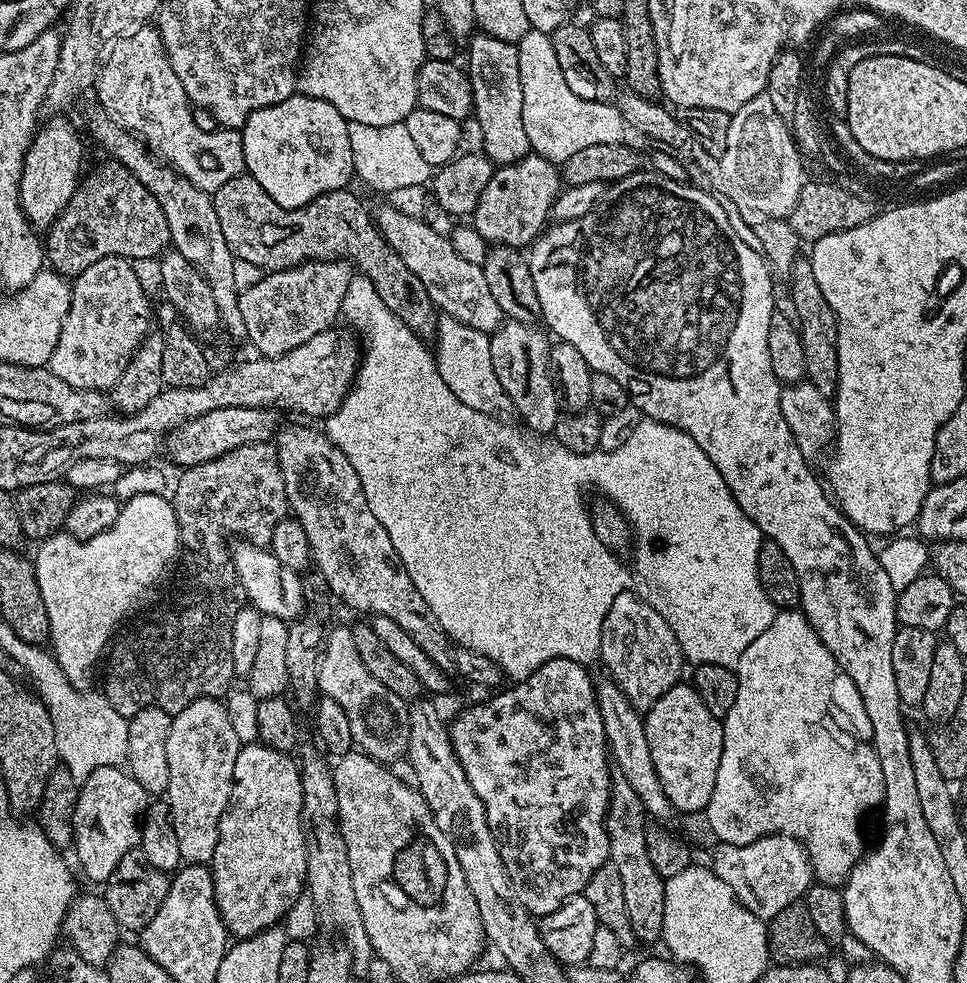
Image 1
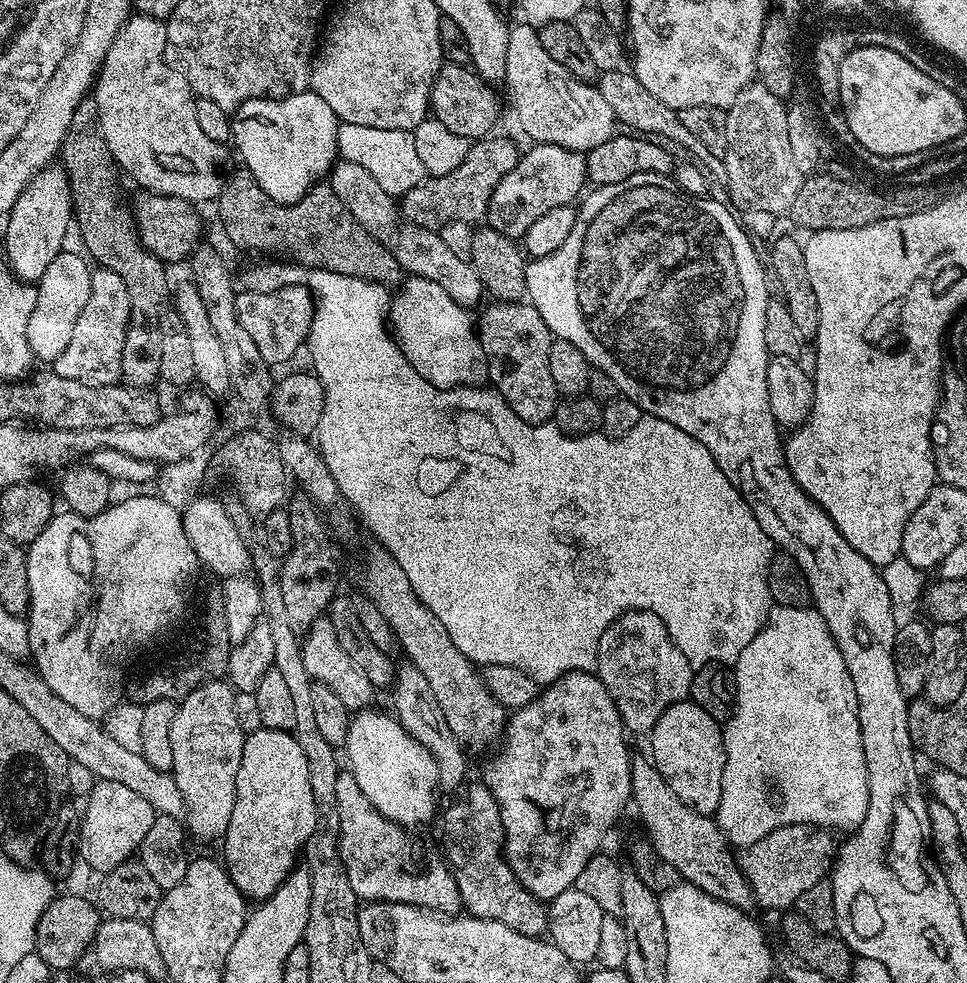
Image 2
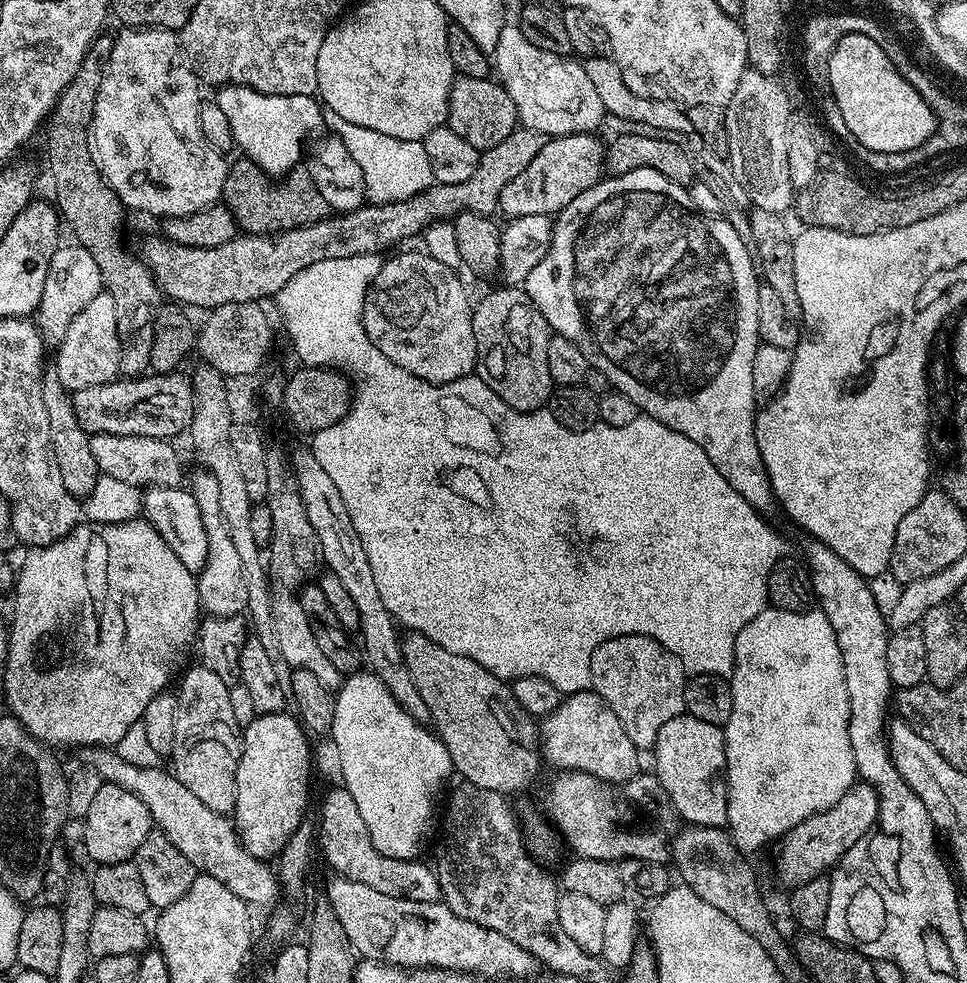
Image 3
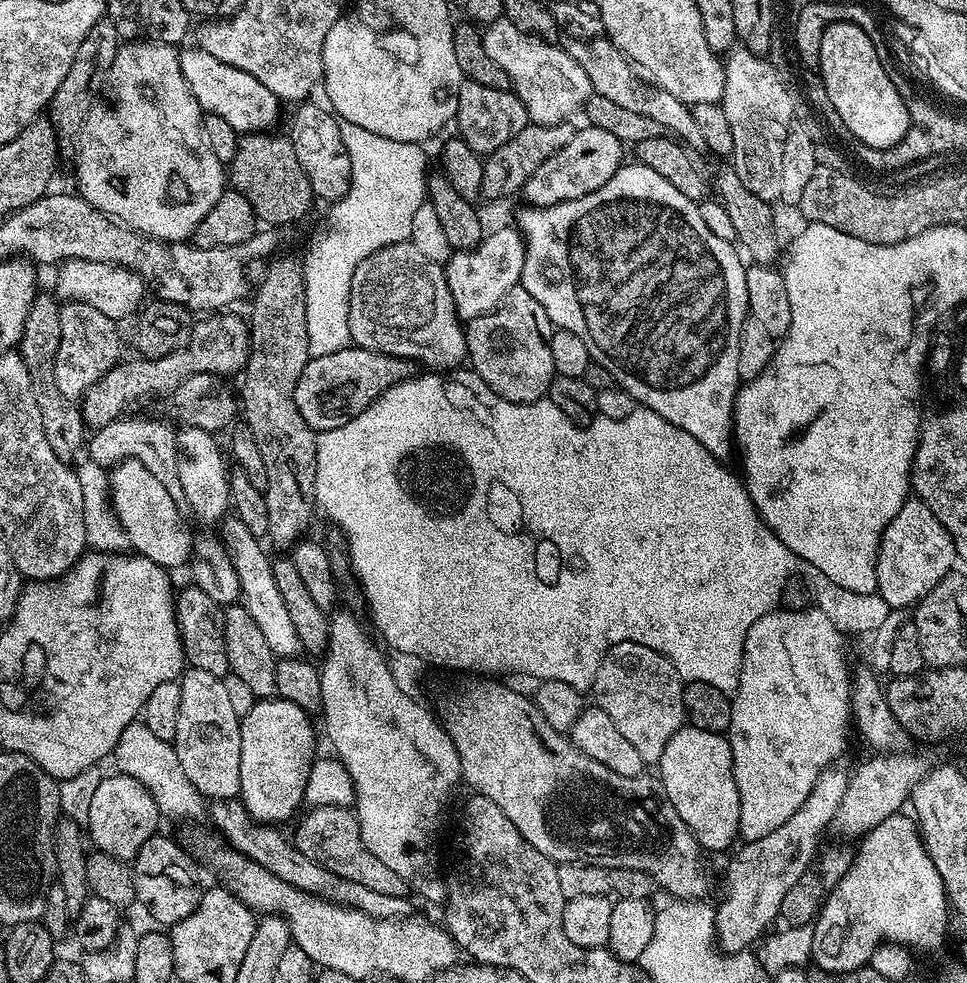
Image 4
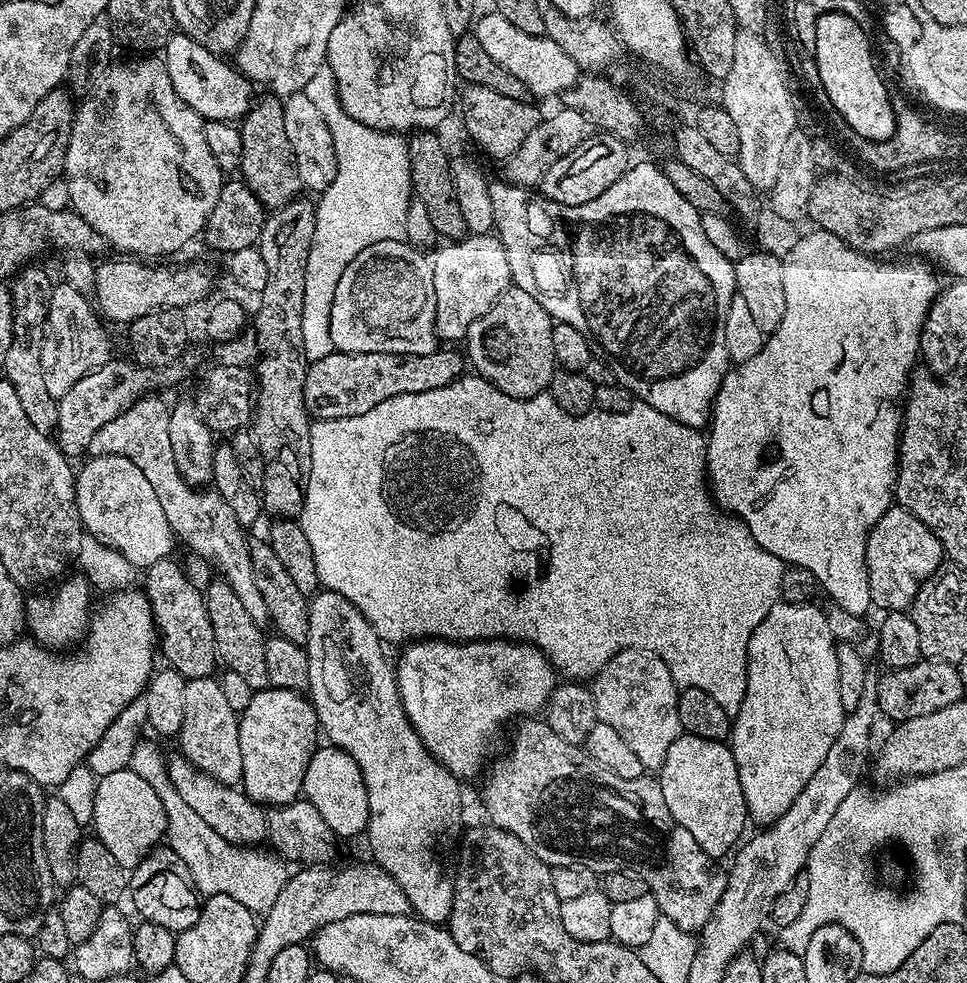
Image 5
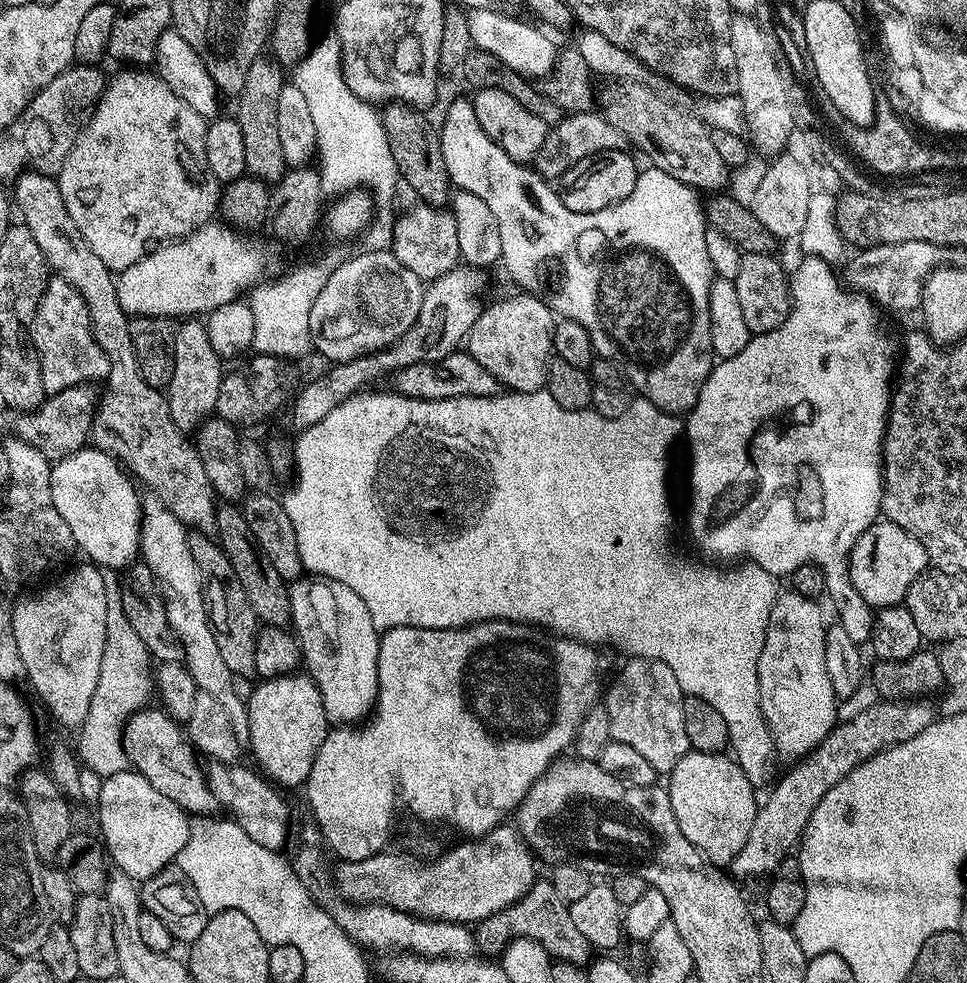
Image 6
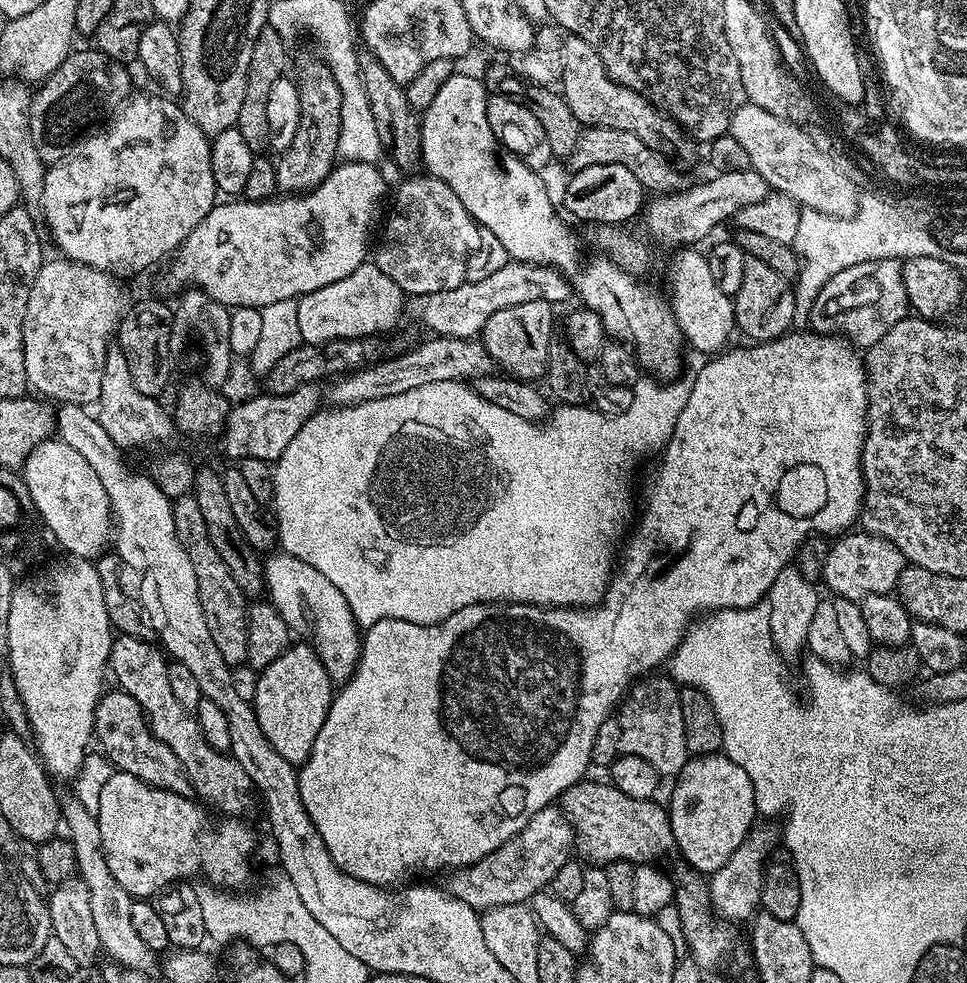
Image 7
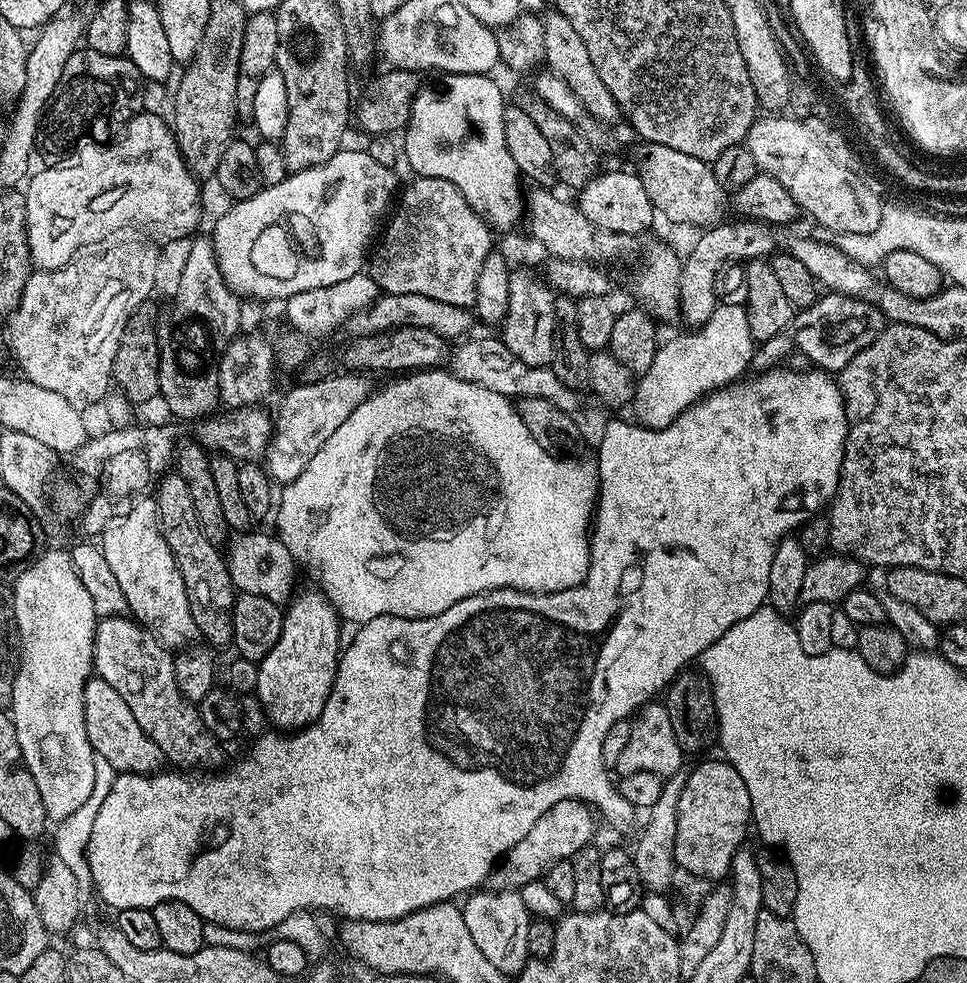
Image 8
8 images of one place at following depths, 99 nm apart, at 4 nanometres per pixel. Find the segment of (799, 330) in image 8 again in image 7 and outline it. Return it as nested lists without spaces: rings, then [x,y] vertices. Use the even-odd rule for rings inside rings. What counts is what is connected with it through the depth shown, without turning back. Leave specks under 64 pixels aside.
[[[866,261],[839,271],[823,286],[814,302],[810,328],[821,334],[843,333],[857,349],[867,350],[890,330],[890,326],[898,326],[909,312],[901,261]]]

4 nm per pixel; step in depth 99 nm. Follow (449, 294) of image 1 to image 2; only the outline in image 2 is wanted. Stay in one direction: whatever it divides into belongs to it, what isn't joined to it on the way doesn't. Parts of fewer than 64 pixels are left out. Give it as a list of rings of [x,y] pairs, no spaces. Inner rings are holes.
[[[343,158],[337,159],[330,173],[330,187],[342,206],[346,206],[346,210],[356,219],[358,226],[367,230],[383,248],[388,248],[408,276],[425,276],[430,278],[430,282],[438,282],[438,286],[442,286],[442,290],[446,290],[454,302],[469,310],[475,309],[480,299],[485,299],[484,287],[471,263],[448,250],[439,231],[406,226],[400,215],[397,197],[386,194],[386,190],[378,186],[374,174],[370,174],[366,166]]]

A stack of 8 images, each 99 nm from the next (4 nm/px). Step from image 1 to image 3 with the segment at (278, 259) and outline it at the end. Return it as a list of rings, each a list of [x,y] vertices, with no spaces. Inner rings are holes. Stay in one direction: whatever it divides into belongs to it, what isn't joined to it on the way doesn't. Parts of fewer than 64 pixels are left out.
[[[240,158],[237,164],[233,163],[229,167],[222,203],[234,214],[237,229],[253,236],[270,236],[273,232],[283,232],[285,228],[310,224],[326,208],[322,194],[318,194],[318,186],[314,186],[314,178],[308,173],[307,167],[297,166],[286,178],[277,182],[247,158]]]

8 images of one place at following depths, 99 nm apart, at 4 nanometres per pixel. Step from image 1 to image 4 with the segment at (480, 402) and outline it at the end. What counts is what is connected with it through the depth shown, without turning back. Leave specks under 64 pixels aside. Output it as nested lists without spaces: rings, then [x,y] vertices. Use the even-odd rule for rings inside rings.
[[[405,242],[402,244],[391,244],[385,248],[380,248],[374,254],[370,254],[370,258],[362,260],[352,275],[352,285],[350,286],[350,298],[348,299],[348,335],[351,343],[358,348],[369,348],[375,352],[382,354],[390,354],[398,358],[406,358],[407,360],[415,360],[417,365],[426,367],[428,370],[452,370],[457,366],[455,364],[465,363],[468,343],[464,337],[465,329],[462,327],[462,321],[457,316],[455,310],[455,302],[452,301],[451,292],[447,286],[447,278],[445,269],[441,265],[426,258],[421,251],[416,250],[412,243]]]

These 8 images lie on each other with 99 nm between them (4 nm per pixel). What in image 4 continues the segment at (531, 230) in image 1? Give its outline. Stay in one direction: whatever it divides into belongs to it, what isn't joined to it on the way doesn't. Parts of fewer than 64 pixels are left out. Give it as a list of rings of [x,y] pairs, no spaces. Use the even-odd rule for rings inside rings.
[[[584,126],[581,132],[580,129],[573,131],[570,142],[566,142],[554,158],[546,158],[546,162],[526,178],[522,189],[523,203],[533,208],[549,208],[594,194],[594,190],[606,186],[606,182],[610,182],[625,163],[624,150],[625,145],[607,130]]]

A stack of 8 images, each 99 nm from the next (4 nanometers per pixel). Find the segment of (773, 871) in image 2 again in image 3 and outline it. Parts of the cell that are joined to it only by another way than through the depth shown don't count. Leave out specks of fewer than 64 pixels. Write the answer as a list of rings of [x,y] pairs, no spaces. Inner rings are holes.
[[[857,782],[837,804],[798,822],[778,841],[776,852],[776,876],[789,889],[810,882],[814,878],[831,873],[840,859],[871,830],[876,822],[880,795],[871,784]]]

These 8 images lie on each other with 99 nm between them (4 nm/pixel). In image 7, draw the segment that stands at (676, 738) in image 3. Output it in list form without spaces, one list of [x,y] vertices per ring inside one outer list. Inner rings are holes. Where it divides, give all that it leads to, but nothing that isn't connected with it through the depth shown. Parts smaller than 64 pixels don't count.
[[[692,756],[675,777],[672,801],[667,801],[668,817],[675,849],[684,855],[691,869],[711,874],[726,866],[730,854],[742,846],[758,820],[754,786],[750,774],[728,756]]]

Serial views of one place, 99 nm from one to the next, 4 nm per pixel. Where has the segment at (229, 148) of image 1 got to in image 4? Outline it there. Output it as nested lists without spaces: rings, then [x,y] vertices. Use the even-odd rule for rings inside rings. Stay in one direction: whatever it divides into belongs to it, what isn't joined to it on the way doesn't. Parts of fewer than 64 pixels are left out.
[[[134,40],[124,42],[119,45],[113,64],[108,70],[108,75],[104,78],[99,95],[93,102],[93,108],[86,118],[83,131],[78,136],[78,147],[80,153],[76,156],[76,184],[78,195],[82,197],[91,208],[106,213],[113,220],[118,220],[127,228],[132,228],[135,232],[141,232],[143,236],[150,236],[153,240],[171,240],[173,242],[184,242],[195,233],[198,222],[210,214],[214,202],[226,190],[226,168],[218,158],[214,158],[214,150],[204,137],[204,116],[199,102],[194,98],[190,86],[180,69],[179,51],[171,44],[160,44],[157,40]]]

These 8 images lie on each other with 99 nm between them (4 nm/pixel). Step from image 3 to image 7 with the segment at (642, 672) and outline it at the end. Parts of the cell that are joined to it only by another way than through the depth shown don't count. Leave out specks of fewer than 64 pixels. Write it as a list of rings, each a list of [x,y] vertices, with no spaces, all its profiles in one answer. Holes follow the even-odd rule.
[[[649,674],[636,681],[628,689],[622,703],[618,708],[620,721],[620,751],[626,756],[646,758],[654,770],[660,772],[661,777],[675,778],[684,769],[690,759],[686,746],[686,730],[682,730],[682,702],[680,701],[680,688],[671,675]]]

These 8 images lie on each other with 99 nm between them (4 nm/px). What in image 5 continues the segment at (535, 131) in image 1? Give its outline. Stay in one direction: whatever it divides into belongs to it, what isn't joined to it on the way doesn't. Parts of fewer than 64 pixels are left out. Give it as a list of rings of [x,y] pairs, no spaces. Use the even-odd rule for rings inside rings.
[[[488,10],[484,17],[481,15],[475,21],[474,34],[478,42],[482,42],[486,54],[490,54],[494,62],[506,66],[510,74],[515,74],[533,97],[559,97],[575,87],[576,81],[582,76],[581,69],[577,68],[570,54],[565,54],[559,46],[554,46],[554,42],[550,42],[547,36],[525,34],[524,31],[518,30],[518,26],[506,22],[506,18],[502,18],[502,14],[495,10]]]

